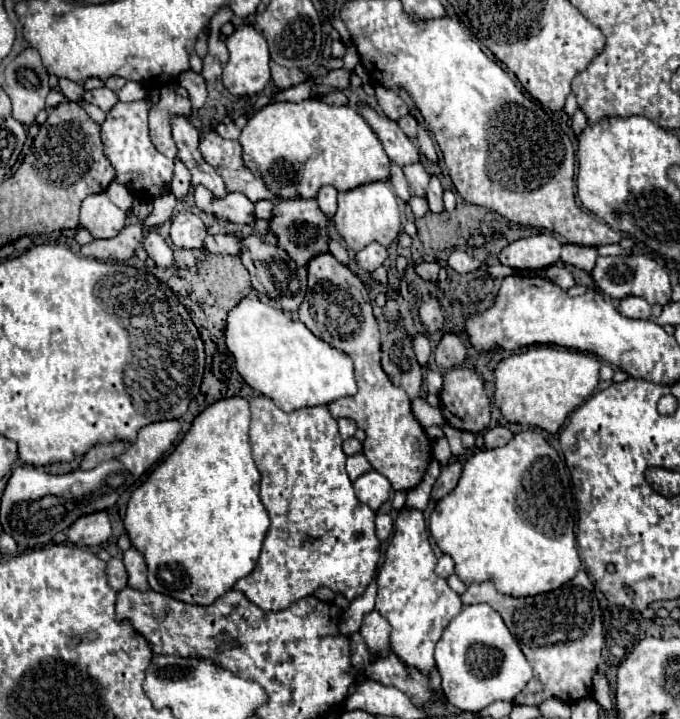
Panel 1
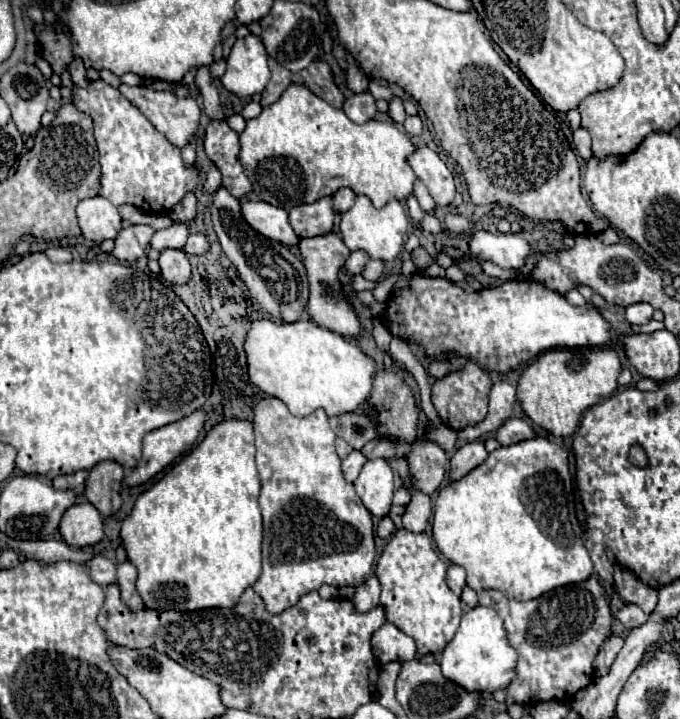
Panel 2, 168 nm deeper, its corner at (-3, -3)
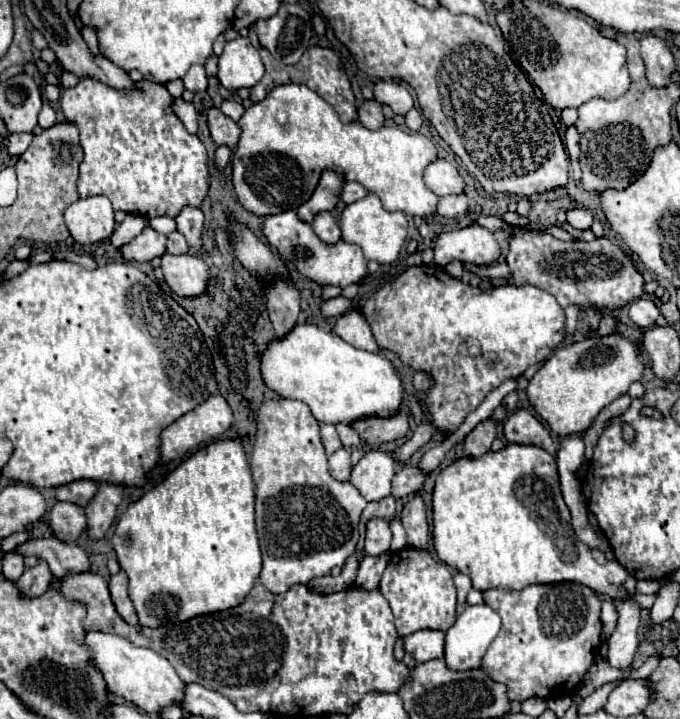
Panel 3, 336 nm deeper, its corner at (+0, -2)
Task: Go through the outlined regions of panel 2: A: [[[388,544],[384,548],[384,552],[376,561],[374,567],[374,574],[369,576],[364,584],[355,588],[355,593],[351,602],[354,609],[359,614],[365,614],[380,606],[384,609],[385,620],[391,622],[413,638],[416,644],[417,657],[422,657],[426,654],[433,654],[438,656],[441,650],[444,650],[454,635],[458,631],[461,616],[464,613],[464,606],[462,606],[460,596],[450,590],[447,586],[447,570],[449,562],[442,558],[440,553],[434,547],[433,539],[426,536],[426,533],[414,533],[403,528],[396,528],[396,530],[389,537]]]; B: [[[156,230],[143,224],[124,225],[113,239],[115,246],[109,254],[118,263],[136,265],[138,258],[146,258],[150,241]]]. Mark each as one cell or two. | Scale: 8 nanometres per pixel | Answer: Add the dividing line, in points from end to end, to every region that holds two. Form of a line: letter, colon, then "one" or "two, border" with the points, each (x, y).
A: two, border (375, 574), (380, 586), (379, 605)
B: one

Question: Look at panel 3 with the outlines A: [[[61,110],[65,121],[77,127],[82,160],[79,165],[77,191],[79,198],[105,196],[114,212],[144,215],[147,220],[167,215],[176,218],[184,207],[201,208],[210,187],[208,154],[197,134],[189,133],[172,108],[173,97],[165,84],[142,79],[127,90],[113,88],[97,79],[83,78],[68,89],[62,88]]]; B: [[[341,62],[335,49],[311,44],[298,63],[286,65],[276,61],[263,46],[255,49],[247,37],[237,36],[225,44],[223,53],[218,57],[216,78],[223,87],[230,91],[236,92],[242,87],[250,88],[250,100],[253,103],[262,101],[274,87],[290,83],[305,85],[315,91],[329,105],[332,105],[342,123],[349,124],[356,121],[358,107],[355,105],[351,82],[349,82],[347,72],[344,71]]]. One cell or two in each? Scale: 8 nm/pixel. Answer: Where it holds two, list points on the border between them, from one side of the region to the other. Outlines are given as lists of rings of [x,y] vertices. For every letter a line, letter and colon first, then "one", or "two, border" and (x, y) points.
A: one
B: two, border (258, 49), (264, 66), (264, 72), (260, 79), (250, 88)

